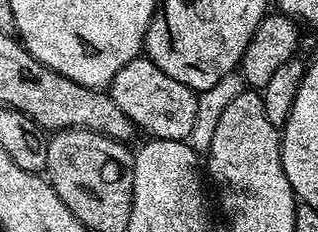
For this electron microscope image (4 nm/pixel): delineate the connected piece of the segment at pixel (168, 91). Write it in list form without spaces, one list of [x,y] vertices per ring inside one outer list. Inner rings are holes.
[[[139,58],[128,62],[116,78],[108,86],[108,95],[120,110],[134,124],[135,129],[147,132],[153,139],[170,139],[185,141],[192,130],[192,122],[196,122],[196,106],[199,93],[193,92],[184,82],[176,82],[176,78],[168,78],[160,66],[156,66],[148,58]]]

